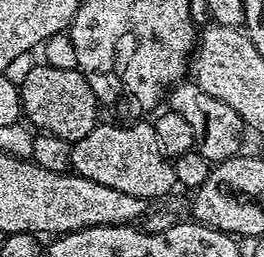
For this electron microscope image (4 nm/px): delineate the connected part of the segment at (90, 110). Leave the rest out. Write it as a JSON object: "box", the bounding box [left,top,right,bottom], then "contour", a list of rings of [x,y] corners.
{"box":[20,62,100,142],"contour":[[[40,62],[29,72],[28,78],[24,79],[20,87],[25,119],[30,119],[29,123],[39,133],[73,142],[92,134],[92,130],[100,122],[100,105],[96,94],[77,67],[56,69],[55,66]]]}

